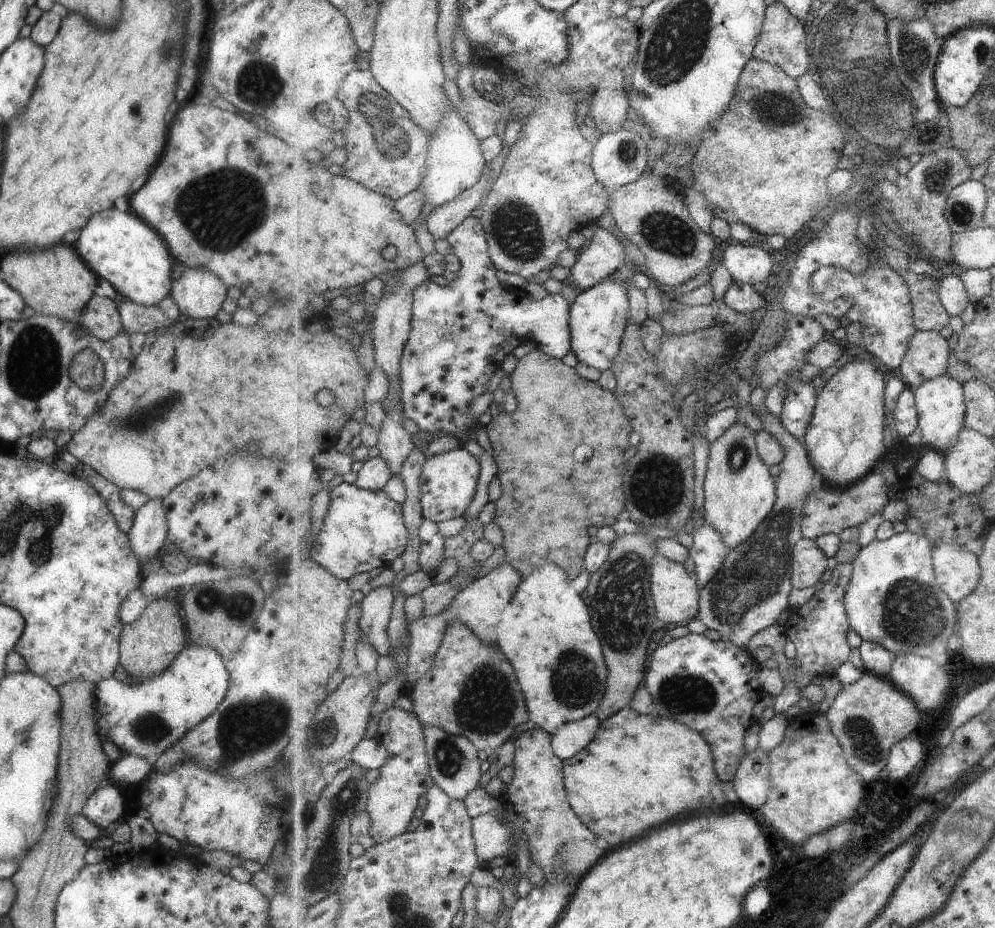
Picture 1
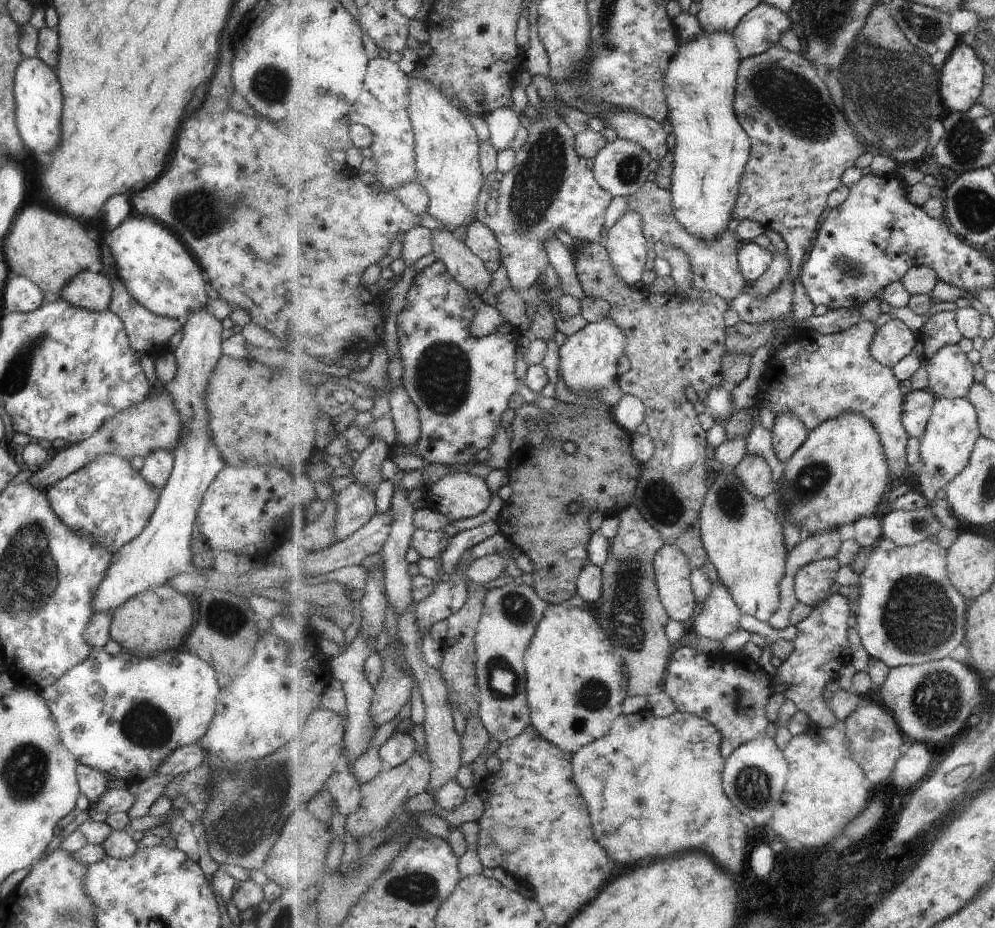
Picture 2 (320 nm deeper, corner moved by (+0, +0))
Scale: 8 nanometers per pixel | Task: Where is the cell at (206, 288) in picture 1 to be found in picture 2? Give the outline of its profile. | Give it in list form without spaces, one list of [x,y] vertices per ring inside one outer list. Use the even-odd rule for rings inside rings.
[[[199,309],[191,313],[182,326],[179,344],[171,351],[176,369],[169,382],[164,384],[171,404],[175,407],[182,425],[172,450],[174,463],[165,484],[160,488],[155,510],[143,530],[129,542],[121,545],[110,558],[103,578],[91,593],[91,612],[107,613],[123,604],[125,600],[145,589],[162,585],[181,573],[204,575],[191,562],[189,536],[203,493],[225,462],[211,439],[208,412],[204,405],[209,373],[221,356],[221,323]]]

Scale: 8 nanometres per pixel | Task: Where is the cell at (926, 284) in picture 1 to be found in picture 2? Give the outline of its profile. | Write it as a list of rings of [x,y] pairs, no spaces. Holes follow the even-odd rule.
[[[955,310],[940,311],[931,315],[921,326],[917,332],[921,366],[924,367],[944,346],[960,344],[964,336],[958,327],[957,317]]]

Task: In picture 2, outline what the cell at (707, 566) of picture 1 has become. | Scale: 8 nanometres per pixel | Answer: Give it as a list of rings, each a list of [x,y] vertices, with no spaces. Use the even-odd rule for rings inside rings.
[[[720,581],[715,583],[692,625],[699,636],[723,642],[727,636],[741,629],[739,622],[743,618],[742,613],[730,591]]]

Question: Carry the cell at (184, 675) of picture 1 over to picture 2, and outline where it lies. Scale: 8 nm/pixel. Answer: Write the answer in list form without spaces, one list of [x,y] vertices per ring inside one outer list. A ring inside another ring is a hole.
[[[101,647],[91,649],[91,652],[75,666],[72,666],[65,674],[55,679],[55,682],[38,691],[38,695],[45,701],[51,716],[58,726],[58,736],[60,742],[76,758],[78,764],[87,765],[100,773],[106,774],[111,779],[122,778],[125,782],[133,786],[145,785],[152,781],[153,770],[176,748],[197,743],[207,730],[213,718],[216,705],[216,696],[221,688],[217,684],[215,671],[203,660],[189,651],[179,652],[177,649],[164,650],[153,656],[134,656],[125,650],[119,651],[115,655],[105,653]]]

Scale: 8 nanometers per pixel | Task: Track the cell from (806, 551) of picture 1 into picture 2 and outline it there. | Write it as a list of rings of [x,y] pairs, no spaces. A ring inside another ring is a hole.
[[[823,559],[809,563],[796,574],[795,590],[798,600],[815,608],[815,604],[825,601],[837,580],[842,563],[839,559]]]

